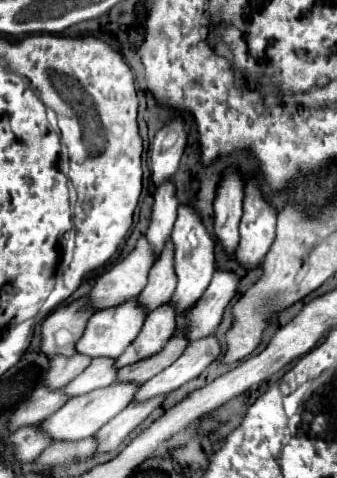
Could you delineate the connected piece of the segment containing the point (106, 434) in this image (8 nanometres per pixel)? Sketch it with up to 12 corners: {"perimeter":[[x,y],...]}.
{"perimeter":[[168,393],[134,401],[96,433],[98,451],[122,445]]}

